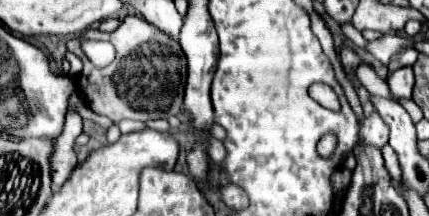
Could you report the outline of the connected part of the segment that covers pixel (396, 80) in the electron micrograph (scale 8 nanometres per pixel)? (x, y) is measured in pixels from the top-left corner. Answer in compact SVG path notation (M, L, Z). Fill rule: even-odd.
M403 66L395 72L389 74L387 84L393 92L395 98L411 98L411 90L413 90L413 68L411 66Z

